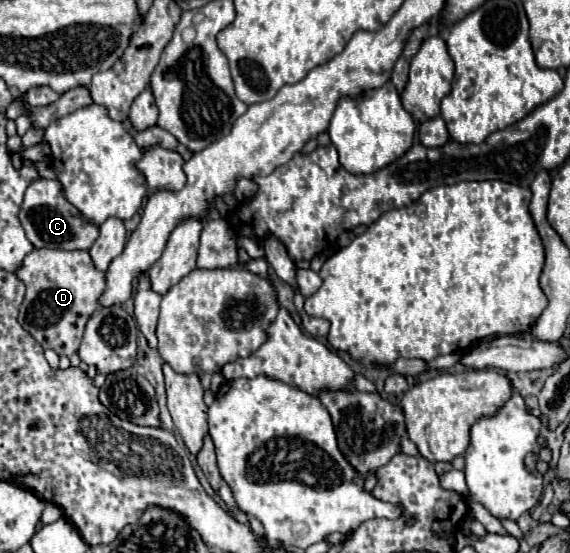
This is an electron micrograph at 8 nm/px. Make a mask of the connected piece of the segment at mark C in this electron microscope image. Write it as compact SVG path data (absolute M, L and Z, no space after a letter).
M34 179L26 193L24 193L24 201L18 213L18 219L26 231L28 241L36 247L54 247L54 249L90 249L90 245L96 241L98 235L98 227L88 227L88 223L84 223L84 219L80 219L80 211L76 211L76 207L72 207L62 195L60 195L60 183L56 183L56 179Z

